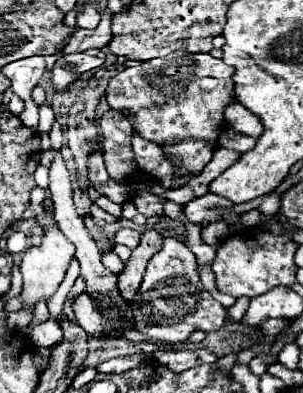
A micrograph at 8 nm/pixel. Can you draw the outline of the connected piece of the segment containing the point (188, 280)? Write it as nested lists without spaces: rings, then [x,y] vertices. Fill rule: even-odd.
[[[166,237],[162,251],[158,251],[150,259],[144,281],[140,285],[140,293],[154,293],[154,297],[148,301],[132,303],[136,319],[134,323],[140,321],[148,323],[146,329],[138,329],[138,325],[134,327],[136,331],[148,335],[150,339],[160,341],[164,347],[186,343],[192,331],[200,329],[204,333],[210,333],[218,331],[226,323],[226,309],[216,299],[212,299],[212,295],[204,289],[198,277],[196,255],[182,241],[176,241],[174,237]]]

